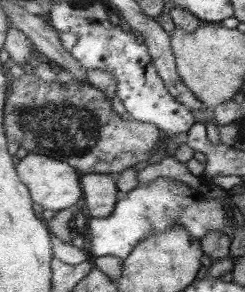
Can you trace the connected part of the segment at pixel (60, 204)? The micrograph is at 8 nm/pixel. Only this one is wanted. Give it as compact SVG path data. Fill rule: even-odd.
M27 155L21 161L17 161L17 173L19 179L27 185L31 195L30 198L49 211L61 211L65 208L75 208L75 203L83 197L81 189L80 173L72 165L51 159L43 155Z

